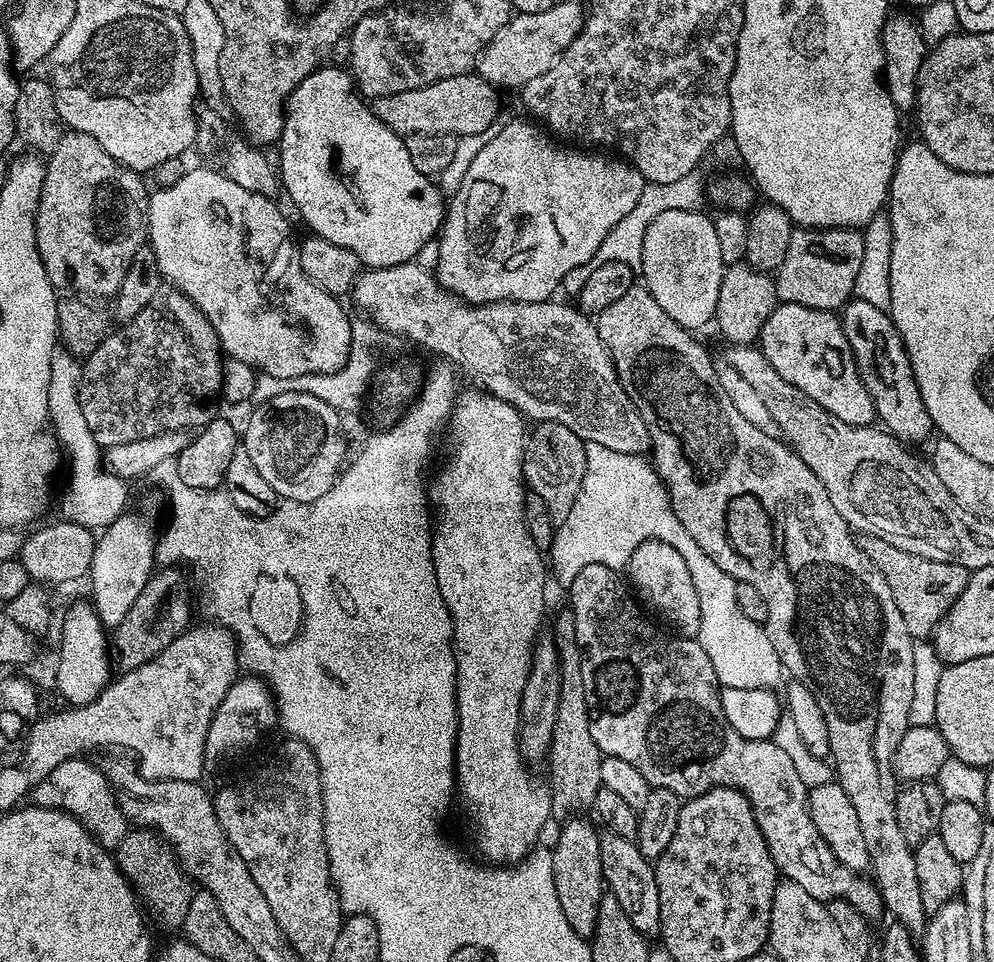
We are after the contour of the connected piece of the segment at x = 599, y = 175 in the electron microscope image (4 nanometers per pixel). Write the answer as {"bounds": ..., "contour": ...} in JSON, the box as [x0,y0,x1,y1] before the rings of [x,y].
{"bounds":[434,120,646,304],"contour":[[[512,120],[505,128],[497,127],[489,135],[486,146],[470,162],[462,186],[451,193],[446,204],[444,222],[438,233],[440,245],[434,275],[443,288],[467,304],[553,299],[555,292],[561,291],[566,274],[574,266],[590,262],[606,234],[634,210],[646,183],[644,175],[623,159],[596,150],[565,146],[547,131],[539,132],[535,123],[524,120]]]}

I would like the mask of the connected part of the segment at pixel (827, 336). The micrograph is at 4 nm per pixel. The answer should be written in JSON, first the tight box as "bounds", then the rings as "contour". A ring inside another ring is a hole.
{"bounds":[758,303,876,428],"contour":[[[777,303],[770,318],[766,318],[760,328],[758,347],[766,358],[770,358],[770,366],[774,366],[790,386],[798,386],[806,398],[814,398],[814,402],[834,414],[834,418],[863,428],[876,420],[874,402],[856,369],[850,342],[846,342],[846,334],[836,312]]]}

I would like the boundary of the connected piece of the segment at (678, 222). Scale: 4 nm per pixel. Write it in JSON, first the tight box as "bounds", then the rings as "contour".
{"bounds":[639,208,725,330],"contour":[[[687,208],[686,210],[665,210],[658,214],[650,226],[646,226],[646,238],[642,242],[642,266],[639,275],[644,275],[643,287],[654,294],[658,306],[678,322],[678,326],[689,330],[697,330],[703,324],[711,325],[718,306],[718,290],[722,290],[725,262],[722,250],[718,246],[718,233],[714,230],[714,219],[707,216],[704,210]]]}

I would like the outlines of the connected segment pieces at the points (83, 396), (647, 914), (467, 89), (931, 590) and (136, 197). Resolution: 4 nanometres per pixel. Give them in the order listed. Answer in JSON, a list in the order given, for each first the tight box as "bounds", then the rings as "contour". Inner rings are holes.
[{"bounds":[78,286,225,450],"contour":[[[171,286],[165,287],[157,296],[150,298],[150,302],[146,302],[146,306],[142,306],[142,310],[138,310],[138,314],[134,314],[132,320],[120,326],[117,332],[116,329],[109,331],[108,335],[104,337],[104,341],[98,346],[98,350],[94,350],[94,354],[90,354],[83,361],[80,369],[78,402],[82,406],[82,414],[86,417],[86,426],[90,426],[90,434],[94,438],[94,442],[98,442],[101,449],[105,450],[108,447],[117,446],[119,443],[135,442],[138,439],[150,438],[152,435],[160,435],[163,432],[203,428],[205,424],[214,419],[215,412],[212,411],[216,408],[216,396],[218,400],[224,386],[225,363],[220,339],[214,326],[210,326],[206,314],[202,314],[202,310],[198,310],[198,306],[194,306],[194,302],[190,298],[186,298],[186,294],[176,291]]]},{"bounds":[600,831,660,938],"contour":[[[605,831],[600,837],[600,861],[607,891],[618,898],[618,906],[634,922],[634,926],[645,938],[660,935],[660,903],[658,902],[658,882],[653,861],[648,860],[638,850],[635,839],[627,840],[622,834]]]},{"bounds":[370,74,501,138],"contour":[[[469,74],[446,78],[418,90],[402,90],[402,94],[378,96],[371,101],[370,107],[372,113],[386,122],[386,126],[390,126],[390,130],[399,136],[452,134],[459,138],[488,132],[497,123],[495,120],[500,112],[499,95],[501,93],[495,84],[488,83],[479,74]]]},{"bounds":[859,536,970,638],"contour":[[[864,536],[859,541],[859,545],[860,549],[872,559],[874,566],[878,566],[878,570],[882,570],[882,578],[886,578],[886,582],[890,582],[890,594],[894,594],[894,602],[902,614],[902,622],[906,622],[906,630],[910,630],[910,634],[914,638],[931,637],[937,626],[940,625],[940,619],[951,612],[958,594],[962,594],[962,590],[966,590],[966,582],[970,575],[969,569],[958,566],[954,562],[934,562],[930,558],[922,558],[918,554],[898,550],[898,546],[890,546],[890,542],[882,542],[882,538],[873,536]]]},{"bounds":[36,130,150,297],"contour":[[[71,130],[63,133],[60,143],[47,157],[44,166],[44,181],[40,191],[40,201],[36,211],[36,249],[46,266],[46,274],[50,278],[53,288],[63,290],[67,284],[73,284],[77,288],[73,288],[77,293],[87,294],[89,297],[115,297],[117,290],[120,288],[122,278],[126,278],[126,270],[130,270],[130,262],[136,257],[136,251],[145,247],[148,239],[148,198],[150,192],[149,189],[144,189],[144,180],[145,177],[141,173],[134,171],[132,168],[127,168],[125,164],[118,163],[114,158],[110,158],[110,154],[106,154],[106,150],[102,150],[102,146],[97,140],[90,138],[90,134],[82,134]]]}]

